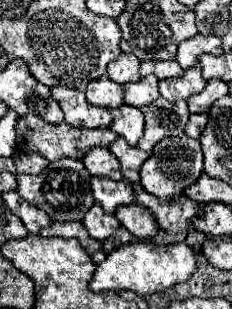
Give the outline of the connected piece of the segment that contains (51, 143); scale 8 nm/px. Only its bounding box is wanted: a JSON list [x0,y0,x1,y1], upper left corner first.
[17,114,117,160]

